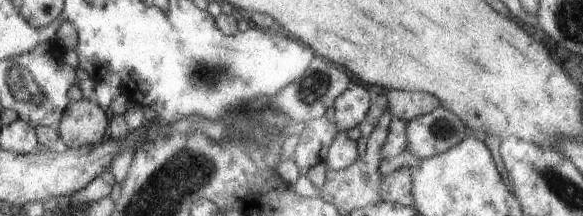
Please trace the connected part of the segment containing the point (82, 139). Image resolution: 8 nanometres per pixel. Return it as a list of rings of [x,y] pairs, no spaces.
[[[83,97],[77,101],[69,101],[57,122],[58,138],[67,148],[86,147],[98,143],[107,136],[108,121],[109,113],[102,110],[96,102],[88,101]]]

